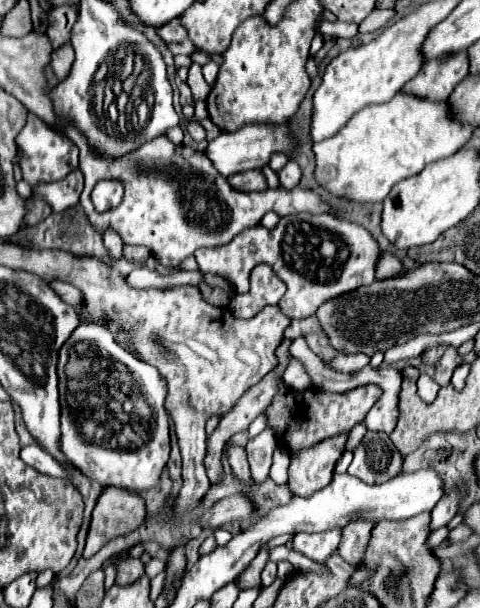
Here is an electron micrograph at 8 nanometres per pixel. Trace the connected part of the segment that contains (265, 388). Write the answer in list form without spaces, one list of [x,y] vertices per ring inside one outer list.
[[[281,339],[281,345],[277,347],[277,367],[273,367],[273,369],[253,387],[253,391],[249,391],[249,393],[235,405],[233,411],[229,411],[227,415],[221,417],[215,433],[207,439],[205,467],[207,467],[207,477],[209,477],[211,483],[219,483],[219,481],[223,479],[221,451],[223,451],[223,445],[229,441],[229,437],[233,437],[233,433],[237,433],[237,431],[247,430],[247,427],[251,425],[251,421],[269,407],[269,401],[273,401],[273,393],[277,391],[277,381],[281,381],[281,373],[285,373],[285,365],[289,365],[289,345],[291,345],[291,339]]]

